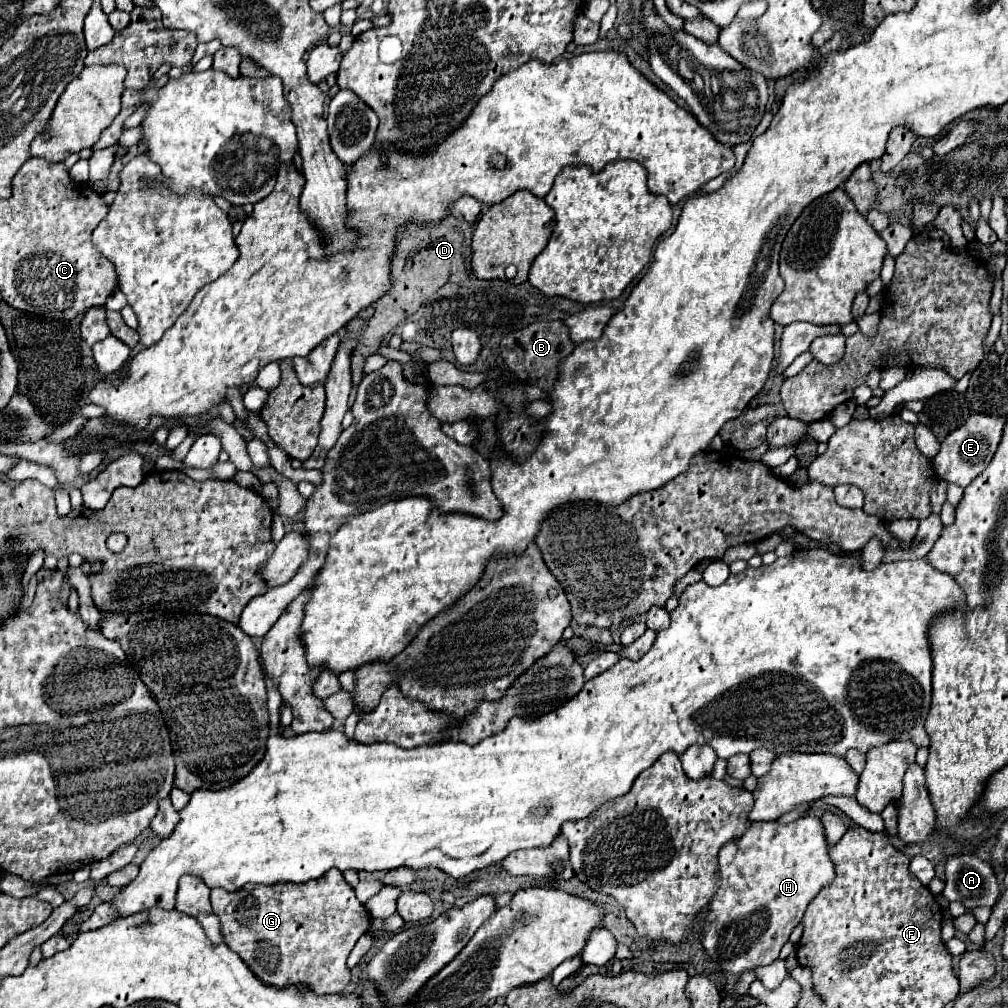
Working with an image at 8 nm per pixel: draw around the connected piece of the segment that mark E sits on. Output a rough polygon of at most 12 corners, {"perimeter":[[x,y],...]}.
{"perimeter":[[970,414],[942,442],[936,474],[966,488],[992,462],[1004,418]]}

